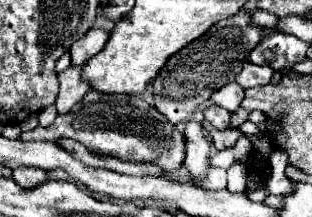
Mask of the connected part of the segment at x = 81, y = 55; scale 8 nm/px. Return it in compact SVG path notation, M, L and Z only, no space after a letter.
M91 28L83 38L79 38L73 46L71 46L71 64L73 66L83 66L91 56L95 56L97 52L103 50L105 42L109 38L107 30L101 28Z

